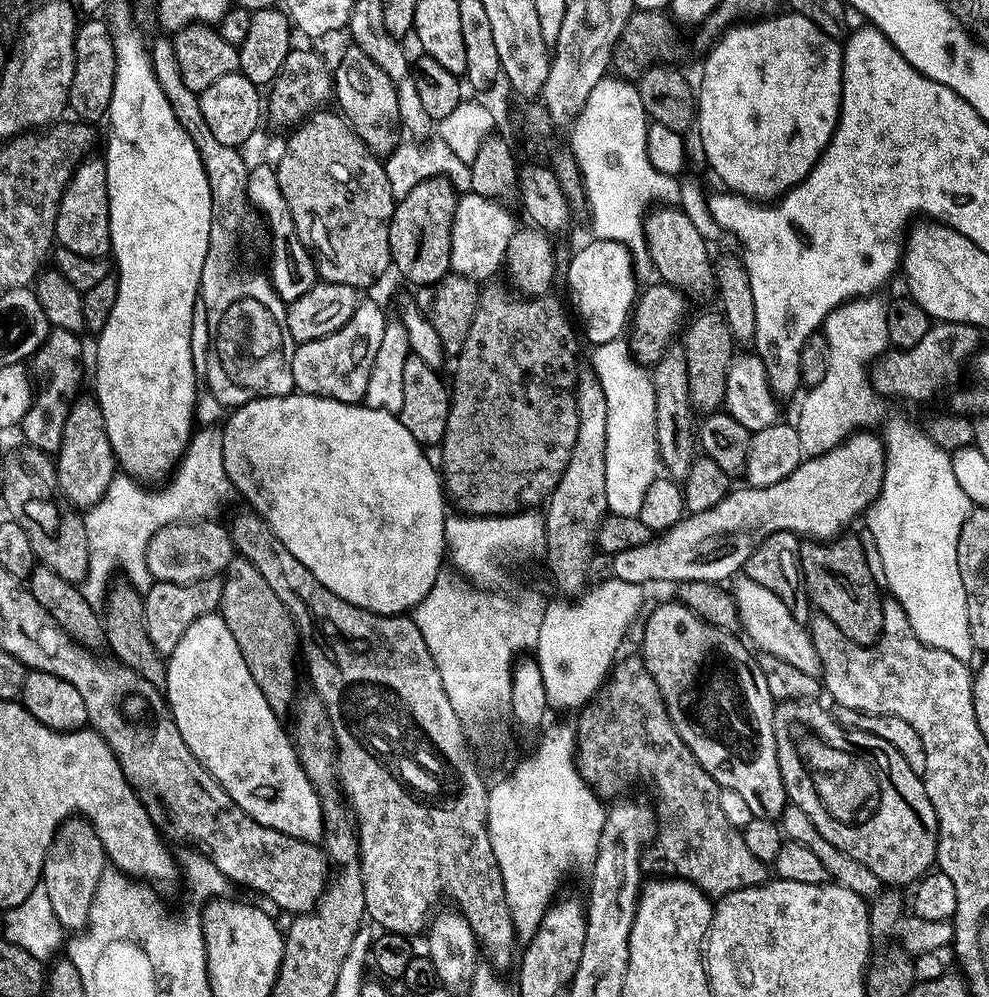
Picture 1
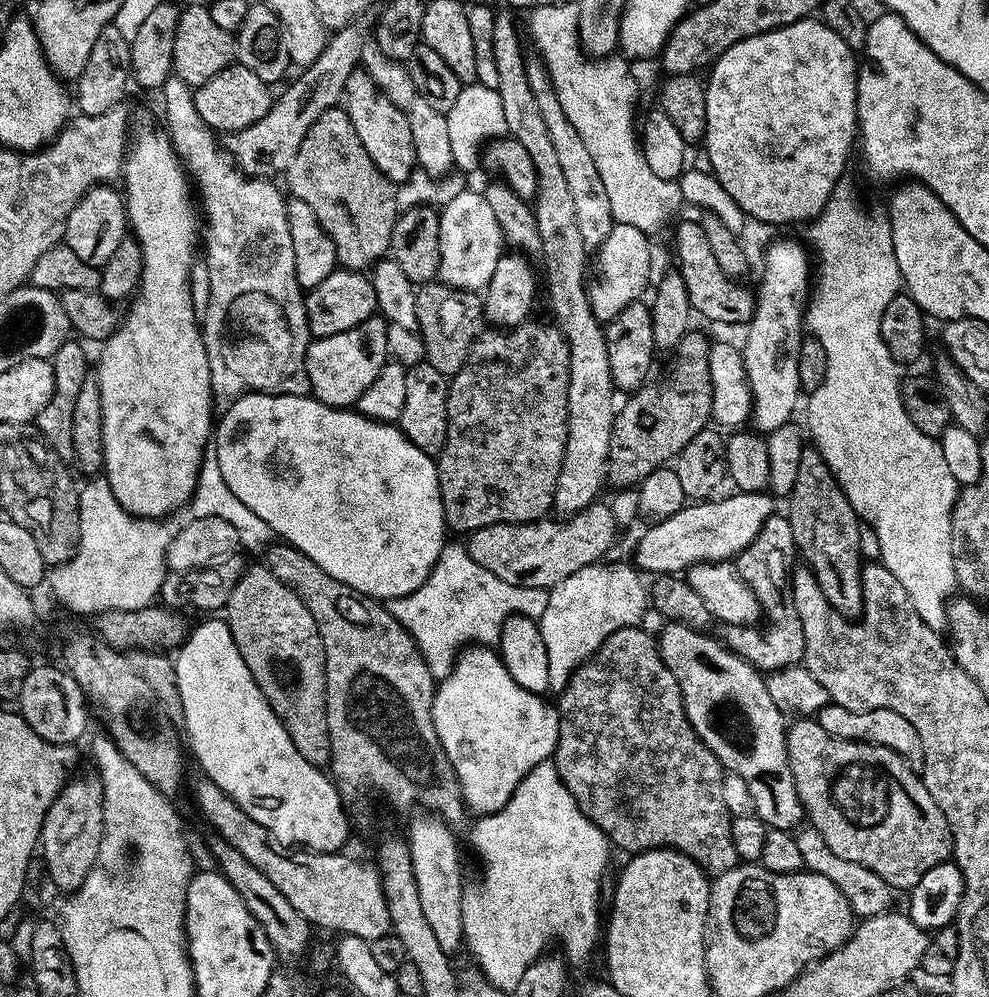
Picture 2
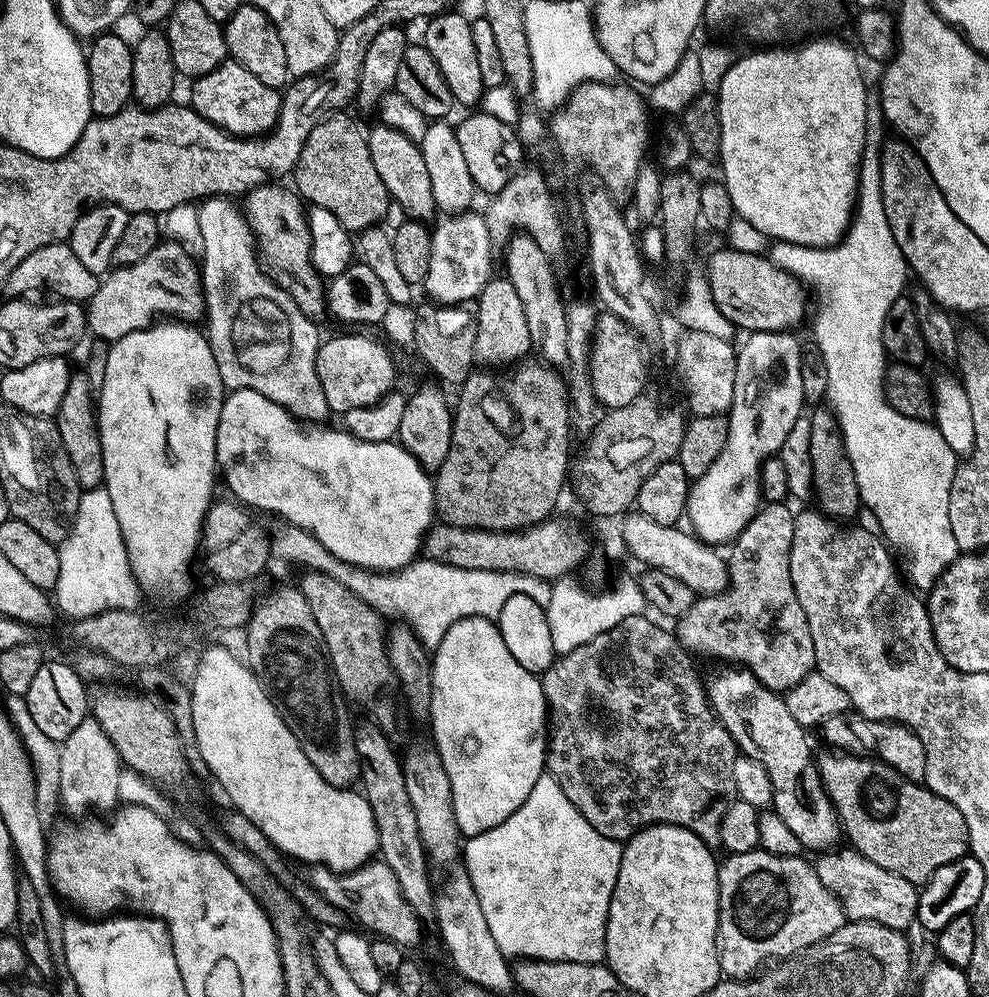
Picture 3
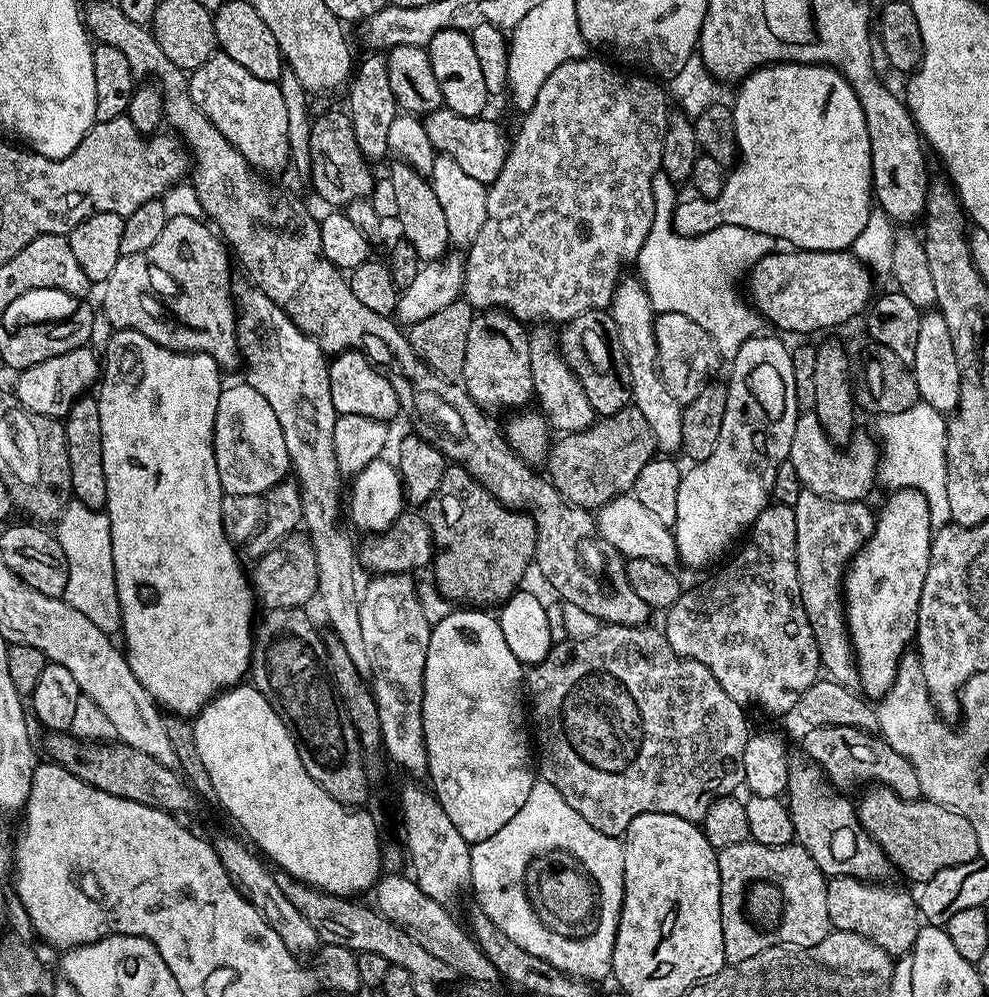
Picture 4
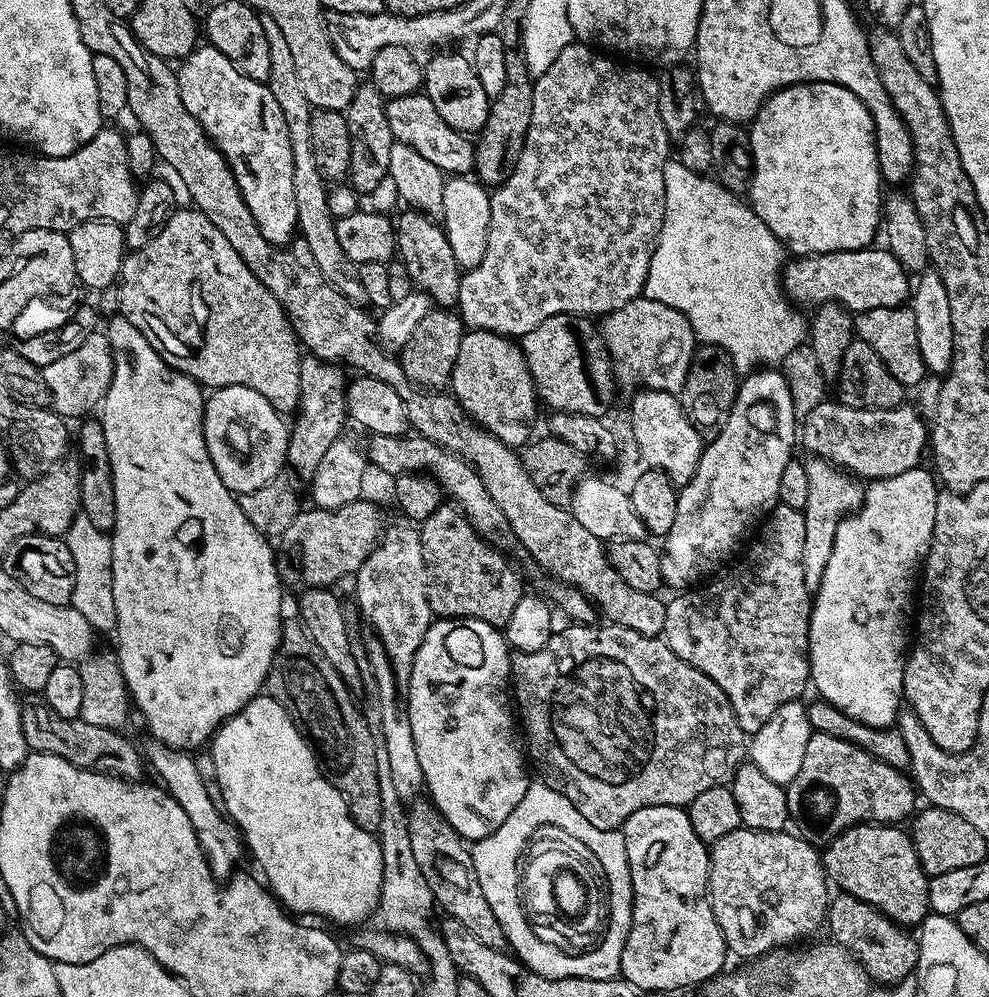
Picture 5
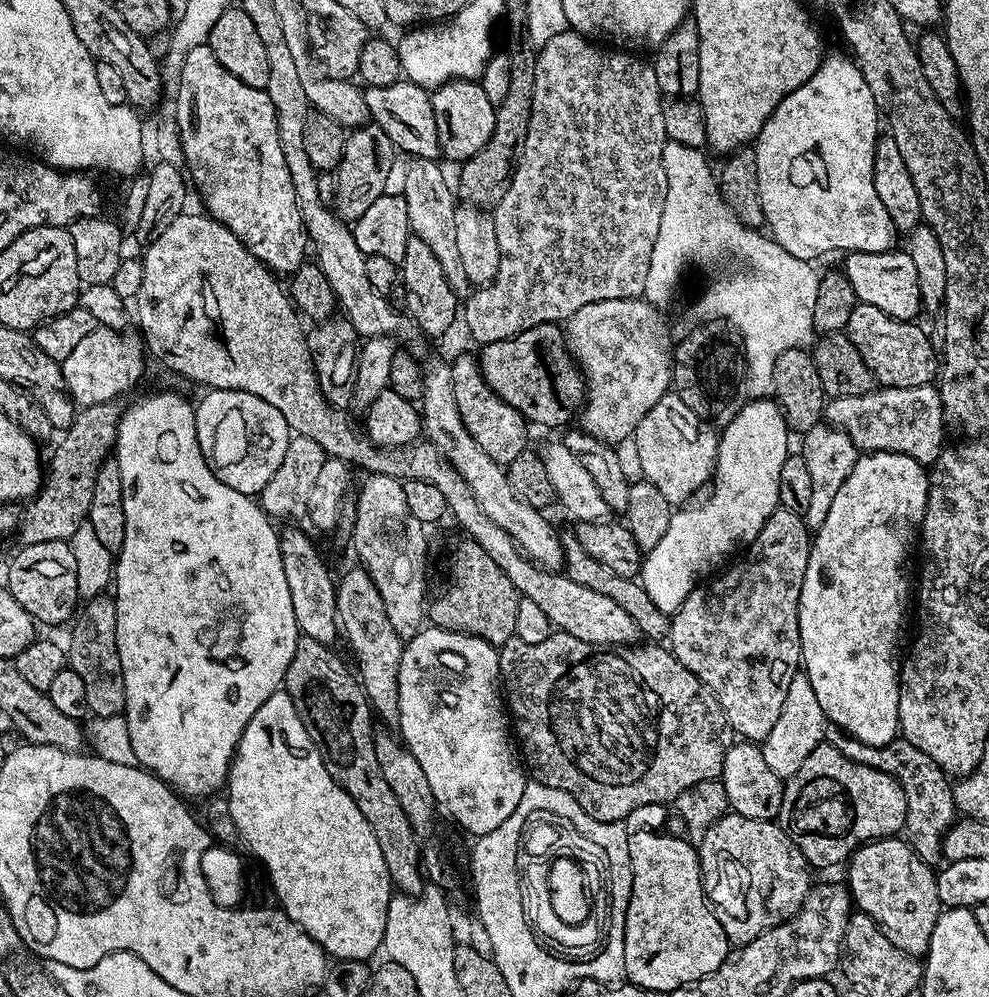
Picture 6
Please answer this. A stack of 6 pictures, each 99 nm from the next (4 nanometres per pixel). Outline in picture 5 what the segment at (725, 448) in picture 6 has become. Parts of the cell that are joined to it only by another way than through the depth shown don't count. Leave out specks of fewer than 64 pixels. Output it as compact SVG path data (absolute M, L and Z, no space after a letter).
M757 370L747 373L740 381L736 401L726 422L713 436L716 437L707 441L700 456L694 478L690 478L690 482L679 489L674 526L670 526L667 536L662 540L662 578L667 587L676 588L672 590L687 590L697 582L711 577L717 571L715 568L735 550L736 543L747 534L748 527L752 523L755 525L765 515L766 509L777 503L778 478L782 478L786 462L793 460L792 447L798 444L798 417L783 371Z

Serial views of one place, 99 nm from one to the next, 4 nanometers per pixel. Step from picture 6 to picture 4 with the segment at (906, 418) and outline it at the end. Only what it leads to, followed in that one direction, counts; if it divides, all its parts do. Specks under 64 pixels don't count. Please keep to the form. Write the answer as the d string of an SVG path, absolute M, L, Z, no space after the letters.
M815 411L800 412L794 426L794 438L790 442L789 462L798 470L801 485L819 496L831 496L834 500L864 500L872 483L878 480L878 444L868 436L853 435L846 450L833 444L822 430Z

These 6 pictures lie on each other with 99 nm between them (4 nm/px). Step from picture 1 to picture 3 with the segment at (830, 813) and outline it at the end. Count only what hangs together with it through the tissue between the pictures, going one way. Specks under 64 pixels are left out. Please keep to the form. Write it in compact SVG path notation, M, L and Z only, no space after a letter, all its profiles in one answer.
M828 750L824 757L819 757L818 767L820 781L824 783L826 794L836 808L836 817L840 819L843 839L856 851L870 858L870 862L878 862L882 870L890 870L910 883L922 886L939 868L961 860L969 851L966 818L962 818L958 806L946 802L946 798L934 794L923 783L906 779L883 760Z

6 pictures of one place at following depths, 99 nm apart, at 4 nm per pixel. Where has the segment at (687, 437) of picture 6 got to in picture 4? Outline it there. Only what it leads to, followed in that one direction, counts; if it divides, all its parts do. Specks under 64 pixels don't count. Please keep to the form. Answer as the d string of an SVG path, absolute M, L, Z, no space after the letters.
M625 275L616 285L610 305L612 320L616 324L616 336L624 351L624 361L628 363L628 380L632 390L631 403L642 410L642 418L650 422L654 430L656 447L661 453L672 454L682 442L682 405L666 390L660 379L658 364L658 346L656 345L657 313L652 307L650 298L644 289L644 283L635 275Z

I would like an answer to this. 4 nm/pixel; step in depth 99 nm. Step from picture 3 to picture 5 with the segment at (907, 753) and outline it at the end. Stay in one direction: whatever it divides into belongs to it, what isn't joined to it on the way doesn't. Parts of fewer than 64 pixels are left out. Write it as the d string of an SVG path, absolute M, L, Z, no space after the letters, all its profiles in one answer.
M813 732L810 742L806 742L806 755L802 758L802 767L792 779L792 783L787 785L786 791L791 823L800 827L799 835L813 846L827 845L839 832L845 832L855 824L875 822L899 825L913 815L917 807L916 800L918 801L918 792L913 781L901 769L874 758L874 754L854 746L854 742L834 738L825 732Z

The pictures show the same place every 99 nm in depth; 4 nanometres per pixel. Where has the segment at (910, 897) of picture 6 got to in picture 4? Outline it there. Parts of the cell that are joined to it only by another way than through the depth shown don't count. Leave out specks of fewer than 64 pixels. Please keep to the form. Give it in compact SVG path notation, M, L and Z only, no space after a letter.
M811 762L804 764L793 763L788 769L788 791L786 803L790 810L790 818L794 822L796 831L795 843L801 844L814 858L818 870L824 873L825 877L834 876L856 876L859 880L871 880L873 882L884 882L889 879L888 875L894 872L894 865L888 859L888 855L878 846L878 842L862 826L857 809L847 800L847 795L841 794L835 785L828 781L828 777Z

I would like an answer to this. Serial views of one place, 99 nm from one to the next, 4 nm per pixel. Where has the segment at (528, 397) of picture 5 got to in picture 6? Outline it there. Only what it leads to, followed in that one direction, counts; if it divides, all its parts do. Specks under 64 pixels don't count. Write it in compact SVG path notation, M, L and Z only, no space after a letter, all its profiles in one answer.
M475 355L460 356L457 360L453 359L451 365L454 402L458 404L462 426L470 430L470 438L474 438L474 442L482 446L482 451L490 454L490 458L494 458L494 462L498 462L501 466L514 463L519 456L524 455L529 447L530 425L528 421L522 414L518 414L518 410L514 410L514 406L502 402L502 398L498 398L498 394L494 394L494 390L486 386L480 373L480 361Z

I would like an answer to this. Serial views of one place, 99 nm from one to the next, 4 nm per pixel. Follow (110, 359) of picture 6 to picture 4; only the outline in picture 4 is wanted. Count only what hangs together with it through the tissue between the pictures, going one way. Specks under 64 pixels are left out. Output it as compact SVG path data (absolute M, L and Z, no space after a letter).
M85 346L78 350L70 350L70 354L58 354L54 358L46 358L46 362L38 362L38 366L30 366L19 373L14 387L14 395L18 402L34 414L67 416L72 403L85 395L88 388L97 383L102 375L102 360L92 348Z

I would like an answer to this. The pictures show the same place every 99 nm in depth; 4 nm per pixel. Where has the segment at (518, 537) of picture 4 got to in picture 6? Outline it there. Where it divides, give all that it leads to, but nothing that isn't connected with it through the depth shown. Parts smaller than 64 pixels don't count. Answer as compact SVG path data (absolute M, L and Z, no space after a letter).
M461 538L456 544L456 549L452 552L452 557L448 560L448 585L436 596L436 601L429 603L426 608L426 616L435 627L449 628L455 632L465 632L471 636L482 638L486 642L497 646L506 643L511 637L516 635L516 623L518 622L518 602L521 599L520 591L502 574L502 566L478 546L478 542Z

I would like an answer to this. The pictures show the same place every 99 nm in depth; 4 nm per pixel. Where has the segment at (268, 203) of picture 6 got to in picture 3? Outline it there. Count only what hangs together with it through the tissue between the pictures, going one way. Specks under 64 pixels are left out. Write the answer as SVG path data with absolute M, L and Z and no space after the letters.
M225 62L205 76L195 77L191 107L199 116L205 116L211 124L217 124L233 136L258 136L276 125L280 113L281 93L266 86L250 74L241 64Z

